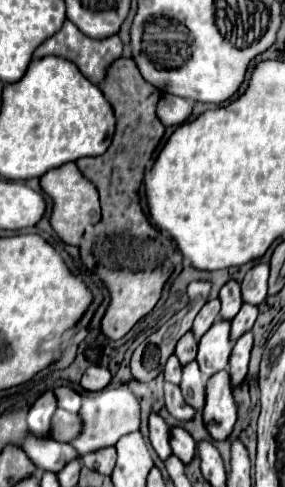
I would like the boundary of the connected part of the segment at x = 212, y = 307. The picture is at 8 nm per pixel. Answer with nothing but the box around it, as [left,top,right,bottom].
[192,300,220,338]

